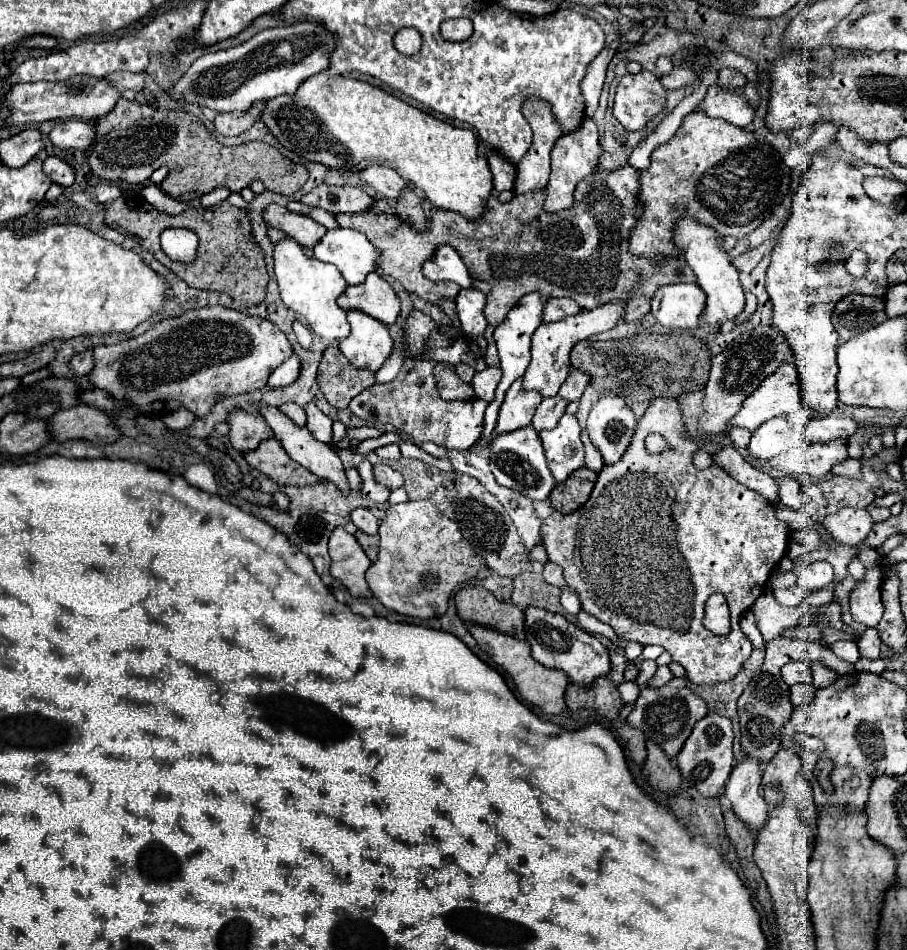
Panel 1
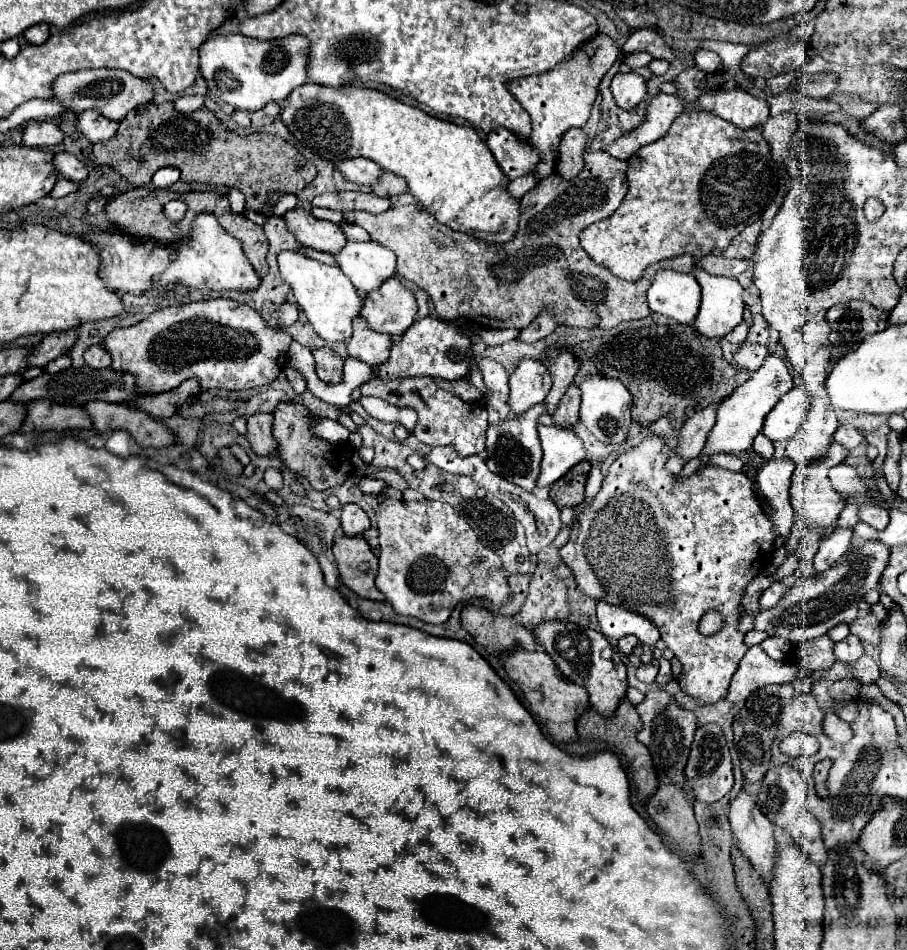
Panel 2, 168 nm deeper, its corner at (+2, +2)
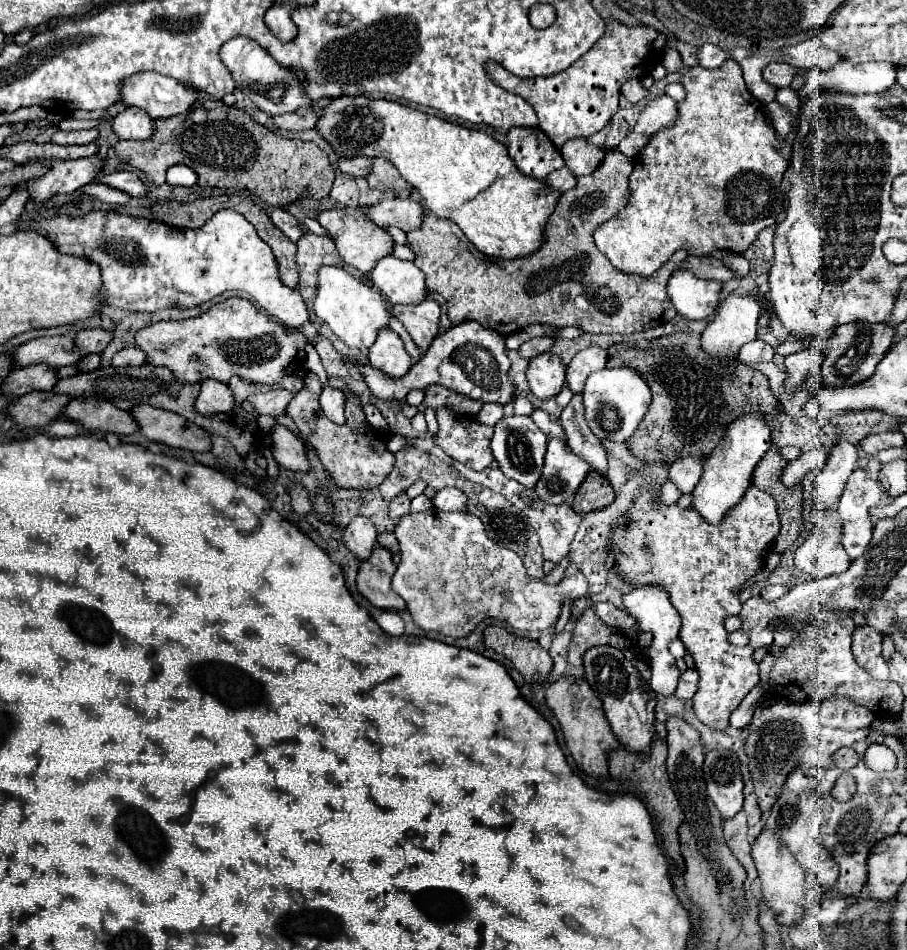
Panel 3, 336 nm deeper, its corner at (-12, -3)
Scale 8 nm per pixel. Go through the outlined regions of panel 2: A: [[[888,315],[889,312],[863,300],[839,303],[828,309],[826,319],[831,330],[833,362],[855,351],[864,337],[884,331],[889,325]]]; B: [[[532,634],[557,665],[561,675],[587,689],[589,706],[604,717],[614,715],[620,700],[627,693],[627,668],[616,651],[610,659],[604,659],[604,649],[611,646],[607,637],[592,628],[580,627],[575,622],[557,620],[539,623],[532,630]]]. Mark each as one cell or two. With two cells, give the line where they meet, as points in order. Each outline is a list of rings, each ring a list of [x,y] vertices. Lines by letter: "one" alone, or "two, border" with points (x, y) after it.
A: one
B: one

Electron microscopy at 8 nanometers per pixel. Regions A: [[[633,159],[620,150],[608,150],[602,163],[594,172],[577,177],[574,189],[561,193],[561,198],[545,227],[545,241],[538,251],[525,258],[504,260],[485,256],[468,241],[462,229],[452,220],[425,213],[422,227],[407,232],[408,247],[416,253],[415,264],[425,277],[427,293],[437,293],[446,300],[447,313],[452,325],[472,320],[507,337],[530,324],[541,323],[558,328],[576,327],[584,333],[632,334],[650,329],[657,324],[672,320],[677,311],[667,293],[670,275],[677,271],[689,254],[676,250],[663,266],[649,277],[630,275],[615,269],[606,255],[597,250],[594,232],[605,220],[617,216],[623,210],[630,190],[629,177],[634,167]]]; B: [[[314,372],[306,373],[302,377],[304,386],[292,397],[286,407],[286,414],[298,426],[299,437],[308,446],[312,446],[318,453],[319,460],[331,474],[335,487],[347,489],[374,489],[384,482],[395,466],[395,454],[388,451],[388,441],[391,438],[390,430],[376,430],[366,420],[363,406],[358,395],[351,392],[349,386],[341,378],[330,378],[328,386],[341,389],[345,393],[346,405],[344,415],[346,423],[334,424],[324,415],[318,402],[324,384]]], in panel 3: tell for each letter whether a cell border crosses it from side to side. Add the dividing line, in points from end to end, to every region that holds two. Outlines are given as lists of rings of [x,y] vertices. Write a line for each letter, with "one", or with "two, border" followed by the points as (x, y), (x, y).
A: one
B: one

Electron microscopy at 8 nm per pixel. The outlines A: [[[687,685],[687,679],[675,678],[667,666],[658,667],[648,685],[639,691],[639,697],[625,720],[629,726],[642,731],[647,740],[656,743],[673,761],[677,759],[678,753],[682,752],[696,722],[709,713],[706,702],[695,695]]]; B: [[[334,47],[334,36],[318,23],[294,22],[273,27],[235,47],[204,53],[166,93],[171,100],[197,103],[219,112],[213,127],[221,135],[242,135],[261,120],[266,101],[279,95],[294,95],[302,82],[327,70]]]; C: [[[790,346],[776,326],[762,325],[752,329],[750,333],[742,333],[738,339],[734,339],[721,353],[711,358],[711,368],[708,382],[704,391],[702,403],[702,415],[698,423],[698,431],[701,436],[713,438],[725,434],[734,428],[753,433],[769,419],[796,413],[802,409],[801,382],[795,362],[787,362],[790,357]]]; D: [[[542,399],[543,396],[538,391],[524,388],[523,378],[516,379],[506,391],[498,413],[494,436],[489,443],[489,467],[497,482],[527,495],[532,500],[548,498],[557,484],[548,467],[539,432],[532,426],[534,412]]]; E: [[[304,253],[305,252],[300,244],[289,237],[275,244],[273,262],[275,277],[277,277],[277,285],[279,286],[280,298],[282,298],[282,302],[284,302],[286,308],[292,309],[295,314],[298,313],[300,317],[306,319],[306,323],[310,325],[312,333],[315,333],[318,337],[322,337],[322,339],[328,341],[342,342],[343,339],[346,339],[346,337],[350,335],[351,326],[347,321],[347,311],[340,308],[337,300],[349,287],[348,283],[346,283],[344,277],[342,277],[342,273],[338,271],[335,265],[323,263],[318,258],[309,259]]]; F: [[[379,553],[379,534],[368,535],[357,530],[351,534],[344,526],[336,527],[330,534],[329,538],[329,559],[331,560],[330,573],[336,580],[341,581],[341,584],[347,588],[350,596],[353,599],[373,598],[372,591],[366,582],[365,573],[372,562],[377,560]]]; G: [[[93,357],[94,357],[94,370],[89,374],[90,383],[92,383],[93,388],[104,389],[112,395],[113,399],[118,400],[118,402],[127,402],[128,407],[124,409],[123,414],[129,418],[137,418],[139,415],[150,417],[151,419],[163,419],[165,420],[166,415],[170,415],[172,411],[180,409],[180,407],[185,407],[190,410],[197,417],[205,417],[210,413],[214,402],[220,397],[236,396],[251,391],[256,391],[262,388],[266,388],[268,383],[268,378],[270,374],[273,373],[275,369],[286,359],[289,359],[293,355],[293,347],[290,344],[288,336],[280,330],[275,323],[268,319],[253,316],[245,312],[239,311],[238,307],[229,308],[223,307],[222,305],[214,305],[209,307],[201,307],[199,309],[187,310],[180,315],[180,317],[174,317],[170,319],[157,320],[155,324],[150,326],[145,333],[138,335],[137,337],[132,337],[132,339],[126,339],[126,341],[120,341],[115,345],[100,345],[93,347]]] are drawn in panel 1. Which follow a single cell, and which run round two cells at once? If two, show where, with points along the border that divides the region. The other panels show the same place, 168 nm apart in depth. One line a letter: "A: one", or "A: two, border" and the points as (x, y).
A: two, border (674, 678), (659, 687), (648, 684)
B: two, border (264, 102), (257, 101), (247, 110), (219, 113)
C: two, border (786, 362), (766, 376), (741, 402), (738, 410), (725, 425), (727, 431)
D: two, border (531, 424), (512, 430), (494, 435)
E: one
F: two, border (354, 534), (362, 550), (372, 561)
G: one

